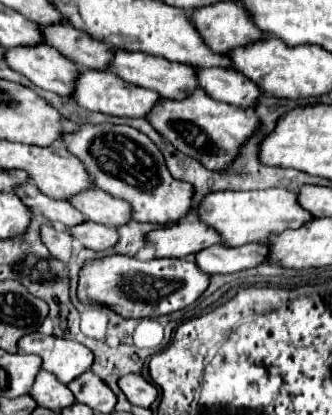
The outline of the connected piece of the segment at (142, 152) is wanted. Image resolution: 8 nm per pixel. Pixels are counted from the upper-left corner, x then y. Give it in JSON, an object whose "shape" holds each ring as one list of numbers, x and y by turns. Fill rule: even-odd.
{"shape":[[85,124,79,132,65,134,65,146,87,166,87,172,101,190,123,198,133,206,133,218,137,222,171,224,191,212,191,198,195,192,193,186,175,180,169,174,163,154,143,132,117,124]]}

